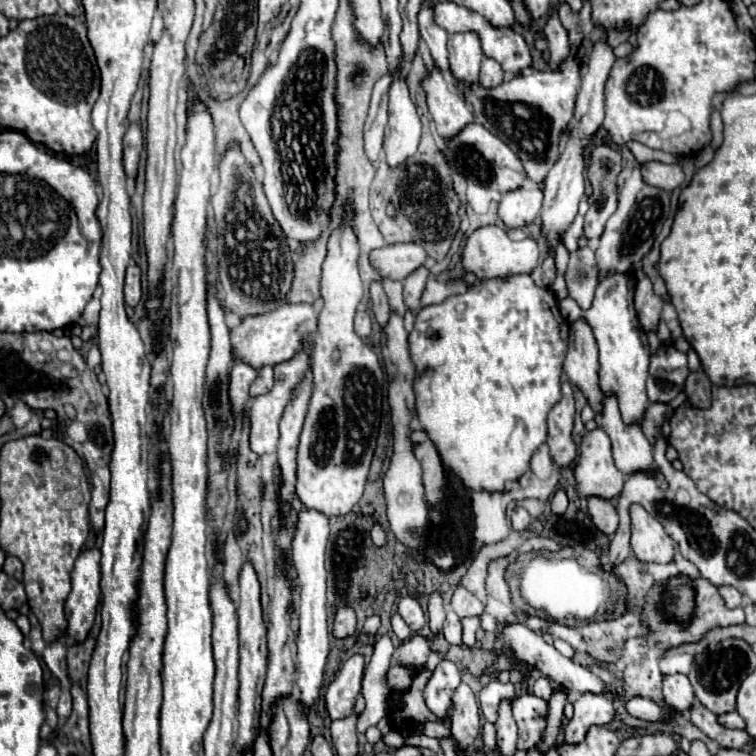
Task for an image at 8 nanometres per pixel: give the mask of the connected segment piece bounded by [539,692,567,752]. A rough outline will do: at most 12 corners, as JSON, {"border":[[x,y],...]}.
{"border":[[555,692],[549,700],[547,730],[539,744],[547,752],[559,734],[565,692]]}

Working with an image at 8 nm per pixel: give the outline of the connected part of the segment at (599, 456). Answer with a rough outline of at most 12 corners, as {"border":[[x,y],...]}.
{"border":[[605,430],[585,434],[575,466],[577,492],[611,500],[625,474]]}

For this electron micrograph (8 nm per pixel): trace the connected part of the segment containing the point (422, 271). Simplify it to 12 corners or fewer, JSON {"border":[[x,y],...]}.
{"border":[[421,266],[403,280],[405,306],[409,312],[421,308],[429,270]]}

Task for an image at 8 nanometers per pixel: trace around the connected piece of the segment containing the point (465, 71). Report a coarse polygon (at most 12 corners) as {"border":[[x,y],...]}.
{"border":[[475,32],[449,34],[453,76],[477,82],[483,60]]}

